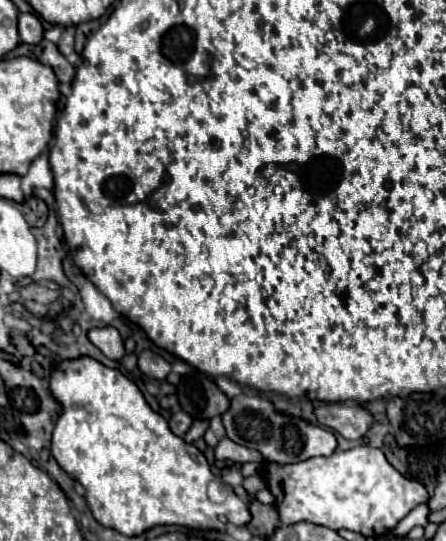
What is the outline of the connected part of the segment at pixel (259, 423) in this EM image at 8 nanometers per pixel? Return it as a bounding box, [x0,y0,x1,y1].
[222,394,338,464]

